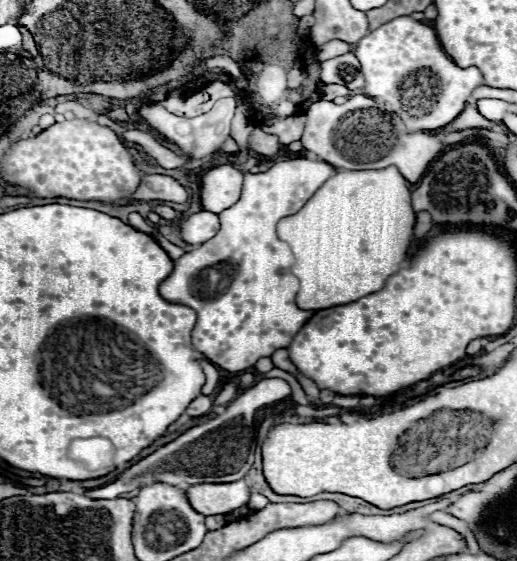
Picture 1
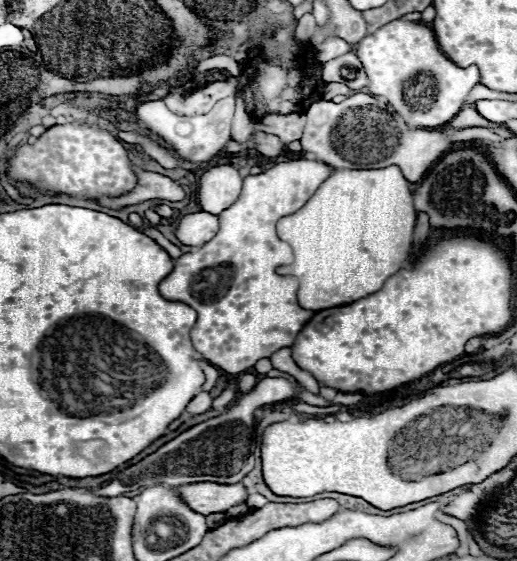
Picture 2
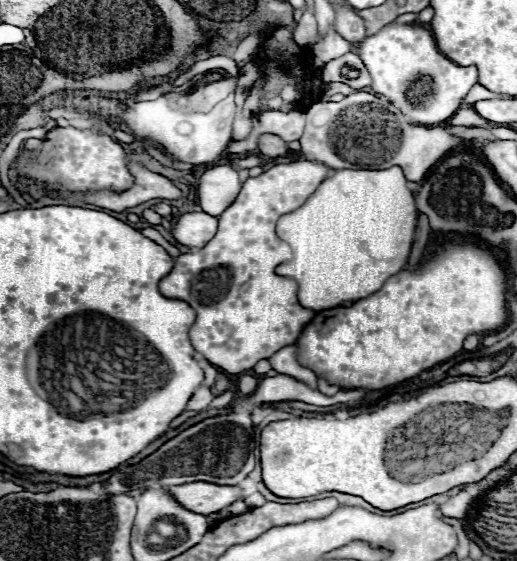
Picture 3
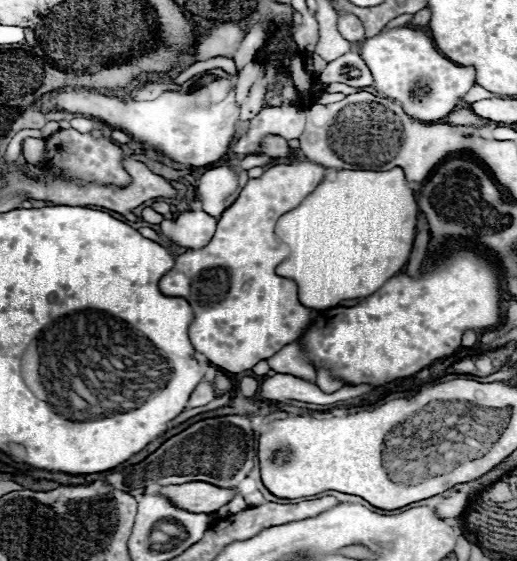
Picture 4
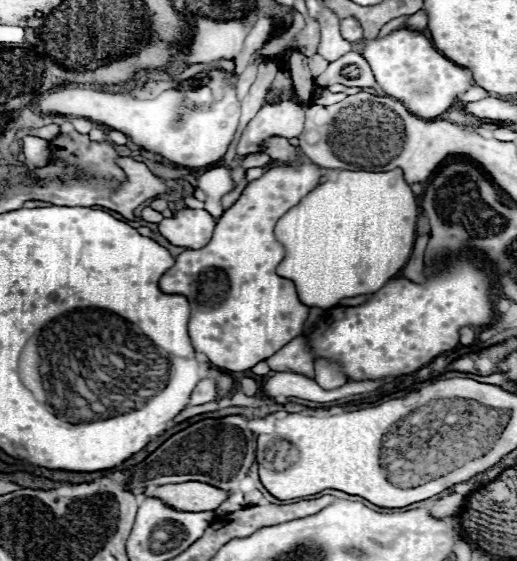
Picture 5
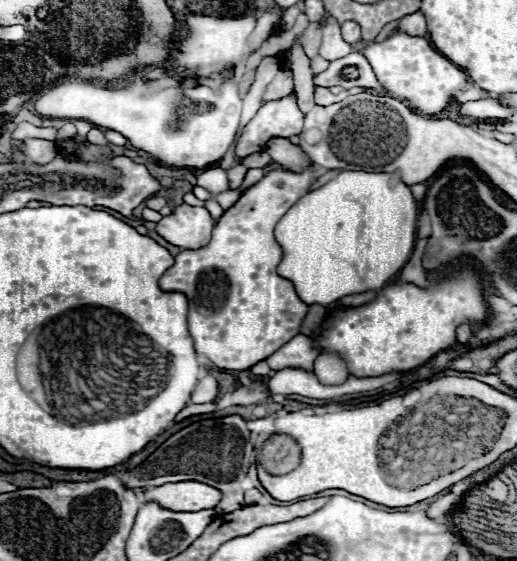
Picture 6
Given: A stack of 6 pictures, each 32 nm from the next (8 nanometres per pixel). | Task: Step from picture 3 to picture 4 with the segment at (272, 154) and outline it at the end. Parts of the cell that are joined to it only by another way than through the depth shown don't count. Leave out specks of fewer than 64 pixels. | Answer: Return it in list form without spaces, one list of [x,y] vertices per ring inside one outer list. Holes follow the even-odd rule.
[[[266,136],[262,140],[262,152],[268,154],[270,158],[294,158],[296,156],[296,152],[280,136]]]

